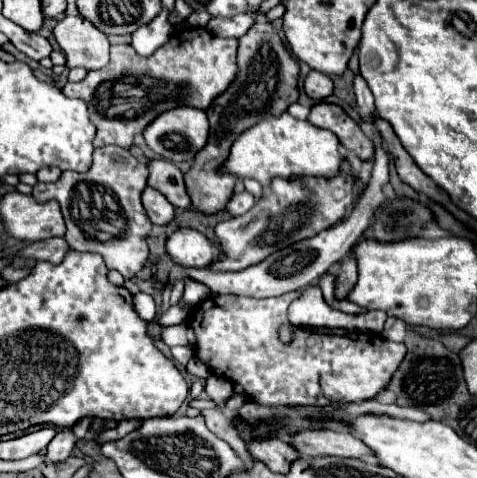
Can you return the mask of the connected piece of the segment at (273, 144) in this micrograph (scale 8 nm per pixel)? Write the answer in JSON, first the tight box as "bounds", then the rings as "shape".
{"bounds":[224,112,344,188],"shape":[[[284,112],[280,116],[264,118],[256,126],[242,132],[232,146],[230,158],[224,162],[224,170],[230,174],[236,174],[240,178],[254,178],[264,188],[268,188],[270,180],[276,176],[282,176],[282,178],[286,178],[286,176],[326,176],[326,178],[332,178],[340,170],[342,160],[344,160],[344,156],[340,152],[340,142],[336,136],[332,136],[332,132],[320,130],[314,124],[310,124],[308,120],[298,120],[298,118],[290,116],[288,112]]]}

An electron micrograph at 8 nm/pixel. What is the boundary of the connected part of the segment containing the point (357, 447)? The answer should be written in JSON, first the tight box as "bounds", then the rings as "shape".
{"bounds":[292,430,372,458],"shape":[[[306,430],[294,436],[292,446],[302,456],[340,456],[340,458],[372,456],[372,450],[350,432]]]}

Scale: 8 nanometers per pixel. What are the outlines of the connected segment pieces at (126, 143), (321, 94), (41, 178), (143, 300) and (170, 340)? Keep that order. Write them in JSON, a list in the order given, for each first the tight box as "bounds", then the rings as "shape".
[{"bounds":[64,28,238,148],"shape":[[[178,28],[170,40],[160,46],[152,56],[144,58],[138,56],[130,46],[112,46],[110,48],[110,62],[108,66],[100,70],[90,70],[88,76],[82,82],[68,82],[64,86],[64,94],[68,98],[82,98],[88,104],[90,120],[96,126],[96,138],[94,146],[108,146],[116,144],[120,148],[130,148],[134,144],[134,138],[144,132],[144,128],[160,116],[160,112],[178,108],[178,106],[194,106],[200,110],[208,110],[212,100],[228,88],[228,84],[236,78],[236,50],[238,50],[238,40],[234,38],[220,38],[210,34],[206,28]]]},{"bounds":[304,70,332,100],"shape":[[[310,70],[308,76],[304,78],[304,92],[310,98],[314,98],[314,100],[328,98],[332,94],[332,80],[330,80],[330,76],[326,76],[322,72],[316,72],[316,70]]]},{"bounds":[36,168,62,182],"shape":[[[42,168],[40,172],[36,172],[36,178],[38,182],[56,182],[60,174],[62,174],[60,168]]]},{"bounds":[134,292,156,322],"shape":[[[138,292],[134,296],[134,310],[136,314],[146,320],[146,322],[152,322],[154,320],[154,314],[156,314],[156,304],[154,304],[154,298],[150,294],[144,294],[144,292]]]},{"bounds":[160,322,194,348],"shape":[[[188,322],[162,328],[160,338],[164,340],[166,346],[178,346],[180,344],[180,346],[192,348],[192,344],[194,344],[194,334],[192,334],[192,328],[188,328]]]}]

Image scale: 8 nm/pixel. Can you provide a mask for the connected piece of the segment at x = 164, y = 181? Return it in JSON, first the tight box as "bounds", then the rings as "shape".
{"bounds":[148,160,190,208],"shape":[[[150,160],[148,170],[150,170],[148,184],[152,188],[160,190],[174,206],[190,208],[190,196],[186,192],[184,174],[180,172],[180,168],[176,168],[174,162],[168,162],[168,160]]]}

